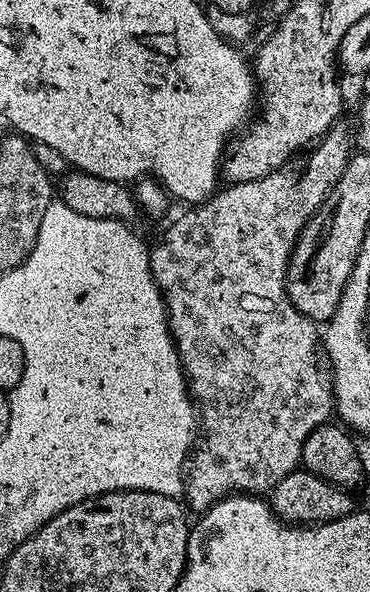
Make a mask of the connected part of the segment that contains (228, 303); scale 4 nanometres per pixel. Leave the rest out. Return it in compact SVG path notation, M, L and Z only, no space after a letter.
M339 121L330 126L330 130L322 136L320 142L313 148L314 156L306 163L306 171L299 175L285 175L285 170L279 169L260 177L256 181L244 181L243 183L230 183L214 194L205 203L195 203L167 229L158 244L150 247L150 268L152 277L162 294L162 300L166 302L166 317L170 320L170 336L178 350L178 356L182 362L182 371L186 374L186 386L190 389L190 398L193 399L198 413L200 424L200 442L195 446L184 468L184 499L189 510L194 513L206 511L227 495L257 495L273 491L275 485L284 481L288 473L299 470L302 462L301 450L304 449L304 441L318 426L325 424L335 414L334 385L329 374L322 372L318 364L320 359L320 327L304 313L296 309L296 305L290 303L286 296L286 270L290 264L290 255L294 251L296 241L311 217L320 209L320 205L332 193L336 181L344 173L352 158L352 127Z

